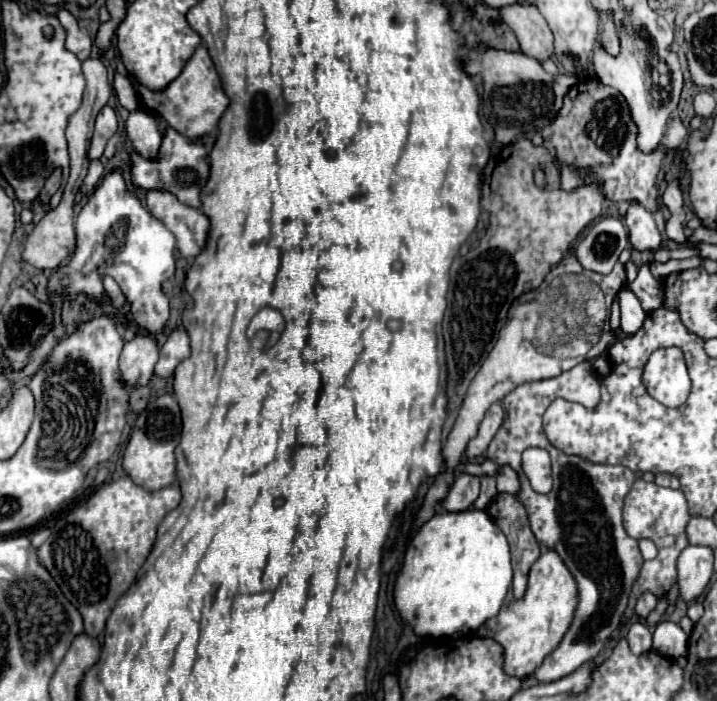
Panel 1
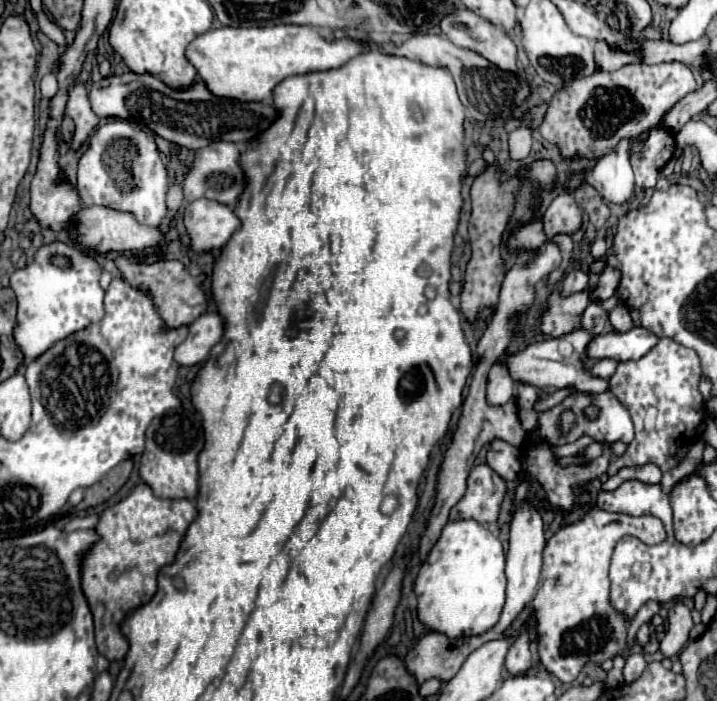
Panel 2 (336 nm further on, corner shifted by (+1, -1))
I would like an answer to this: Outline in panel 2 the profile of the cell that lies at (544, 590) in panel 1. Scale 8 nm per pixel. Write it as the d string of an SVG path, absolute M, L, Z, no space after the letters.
M592 506L574 524L562 526L544 546L542 584L534 598L538 656L548 672L562 682L574 682L588 662L602 664L620 654L626 646L628 624L622 614L610 606L608 568L614 546L624 536L636 536L648 542L664 542L666 530L656 516L612 514Z

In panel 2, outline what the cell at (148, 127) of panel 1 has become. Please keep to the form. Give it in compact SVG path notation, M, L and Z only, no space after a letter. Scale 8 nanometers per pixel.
M200 198L186 206L184 226L190 236L190 248L194 252L210 252L228 242L240 228L240 220L230 206Z

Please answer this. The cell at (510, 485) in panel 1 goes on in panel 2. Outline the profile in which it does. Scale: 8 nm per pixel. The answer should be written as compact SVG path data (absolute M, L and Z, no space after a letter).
M494 440L488 448L488 466L504 480L520 478L520 452L516 446Z

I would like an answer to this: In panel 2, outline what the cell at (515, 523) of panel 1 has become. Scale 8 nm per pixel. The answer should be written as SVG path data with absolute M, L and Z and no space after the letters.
M532 616L528 620L528 626L526 630L522 630L512 648L508 650L508 656L506 656L506 668L510 674L524 674L528 668L530 668L530 640L532 640Z

